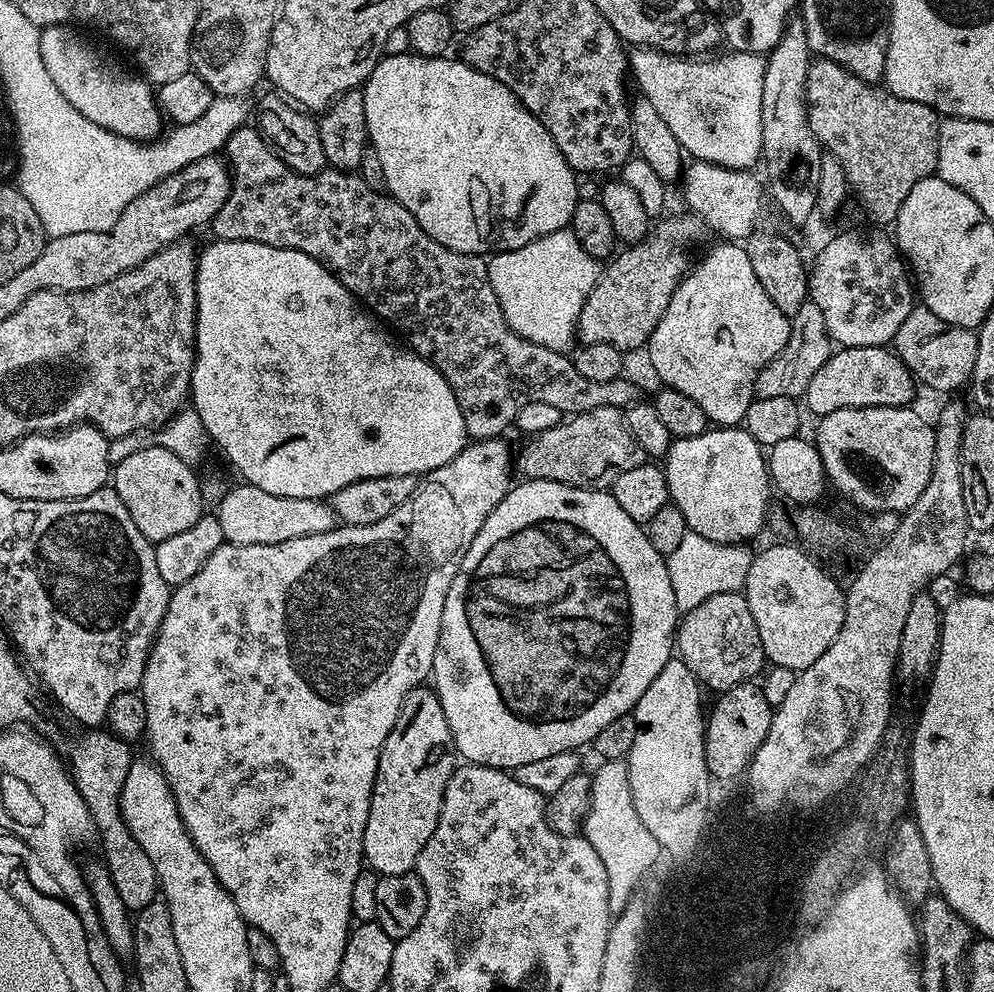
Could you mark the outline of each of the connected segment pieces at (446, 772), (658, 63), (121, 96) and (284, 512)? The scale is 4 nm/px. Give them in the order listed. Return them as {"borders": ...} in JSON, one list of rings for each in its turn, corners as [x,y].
{"borders":[[[[421,686],[402,702],[398,718],[380,751],[376,777],[370,798],[370,814],[364,835],[364,860],[371,871],[380,876],[406,875],[416,867],[418,854],[426,846],[438,826],[447,783],[458,767],[456,743],[452,740],[450,722],[442,710],[442,702],[431,687]]],[[[636,46],[630,52],[630,72],[636,75],[636,84],[639,95],[645,96],[650,102],[650,106],[654,106],[654,110],[658,110],[658,115],[666,122],[666,126],[670,126],[670,134],[674,134],[674,138],[680,144],[681,149],[685,153],[690,154],[689,157],[697,160],[704,160],[708,163],[720,164],[722,167],[733,169],[751,169],[752,163],[761,159],[760,151],[762,150],[762,78],[764,77],[764,61],[763,55],[755,52],[734,52],[724,50],[721,56],[712,56],[709,60],[691,60],[688,54],[673,54],[671,52],[662,52],[658,48],[650,48],[647,46]]],[[[50,24],[41,31],[40,49],[46,70],[60,93],[90,122],[131,140],[151,142],[161,135],[160,105],[154,99],[153,85],[139,75],[127,76],[100,61],[100,56],[80,36],[71,36],[69,25]]],[[[240,482],[237,488],[225,491],[218,500],[220,509],[214,515],[222,526],[222,534],[229,544],[258,546],[290,542],[290,538],[306,538],[310,534],[326,534],[338,526],[338,514],[331,503],[310,498],[282,498],[278,494],[266,494],[258,486]]]]}

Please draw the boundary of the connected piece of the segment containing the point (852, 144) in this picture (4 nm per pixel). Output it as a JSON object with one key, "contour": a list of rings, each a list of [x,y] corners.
{"contour":[[[816,58],[809,63],[804,101],[808,103],[808,125],[815,134],[821,149],[838,158],[849,185],[860,195],[868,212],[880,224],[891,225],[906,194],[914,190],[922,178],[936,172],[938,162],[938,130],[940,120],[933,108],[922,102],[910,102],[892,95],[880,86],[873,86],[841,68],[832,60]]]}

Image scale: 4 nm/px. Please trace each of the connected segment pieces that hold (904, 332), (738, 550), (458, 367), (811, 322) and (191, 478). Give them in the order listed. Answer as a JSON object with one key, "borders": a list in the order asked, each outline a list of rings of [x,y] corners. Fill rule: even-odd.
{"borders":[[[[913,307],[912,312],[898,326],[894,341],[894,351],[905,367],[921,385],[933,388],[936,392],[952,392],[972,379],[975,358],[978,355],[977,333],[970,328],[954,326],[929,308]]],[[[689,532],[682,538],[681,544],[666,558],[670,586],[674,586],[674,602],[677,613],[683,614],[694,610],[706,598],[719,592],[738,592],[743,589],[746,574],[750,570],[750,562],[754,555],[747,543],[719,544],[710,542],[710,538],[702,538],[702,534]]],[[[251,126],[234,130],[234,134],[230,134],[228,143],[224,145],[222,152],[230,169],[232,189],[224,205],[218,210],[215,218],[210,221],[210,229],[212,228],[213,232],[211,235],[221,240],[249,240],[250,242],[262,242],[266,246],[302,250],[302,254],[310,254],[310,258],[314,258],[326,270],[333,272],[338,278],[338,282],[342,282],[342,286],[346,286],[351,290],[353,296],[360,301],[361,305],[367,306],[381,321],[391,325],[406,341],[407,347],[411,348],[413,352],[417,352],[423,360],[430,361],[442,374],[442,378],[446,378],[450,390],[457,392],[460,397],[462,427],[472,435],[469,437],[473,441],[494,440],[503,437],[505,435],[503,432],[515,425],[518,410],[522,410],[522,406],[526,406],[530,402],[547,402],[549,406],[558,406],[561,414],[575,414],[598,410],[602,406],[623,410],[628,405],[641,399],[642,392],[640,392],[639,386],[631,384],[628,378],[621,378],[614,382],[590,382],[590,378],[582,378],[582,374],[578,374],[575,363],[569,357],[567,360],[563,351],[538,346],[534,342],[523,340],[506,322],[506,314],[502,314],[498,294],[494,294],[494,286],[490,286],[488,260],[484,256],[471,256],[465,252],[455,252],[446,246],[442,246],[442,242],[434,242],[434,238],[430,238],[430,234],[426,234],[426,230],[422,230],[422,226],[418,226],[418,222],[414,218],[414,214],[410,214],[410,210],[406,210],[399,202],[393,200],[391,195],[376,192],[370,186],[366,186],[366,182],[359,174],[349,174],[339,170],[325,170],[319,172],[316,176],[299,176],[293,168],[284,165],[283,160],[276,155],[268,141],[260,135],[255,127],[251,128]]],[[[804,304],[802,310],[791,317],[790,323],[792,333],[786,346],[758,374],[756,396],[759,398],[803,397],[810,378],[814,378],[814,374],[818,374],[818,370],[822,370],[822,366],[826,366],[832,357],[834,345],[826,330],[826,318],[822,318],[822,310],[818,310],[816,304]]],[[[145,446],[121,456],[124,457],[120,465],[114,468],[114,487],[126,510],[130,510],[134,526],[142,530],[147,540],[159,542],[174,534],[182,534],[182,530],[198,522],[205,511],[206,499],[202,491],[202,480],[196,477],[197,469],[193,465],[178,458],[178,454],[159,446]]]]}

